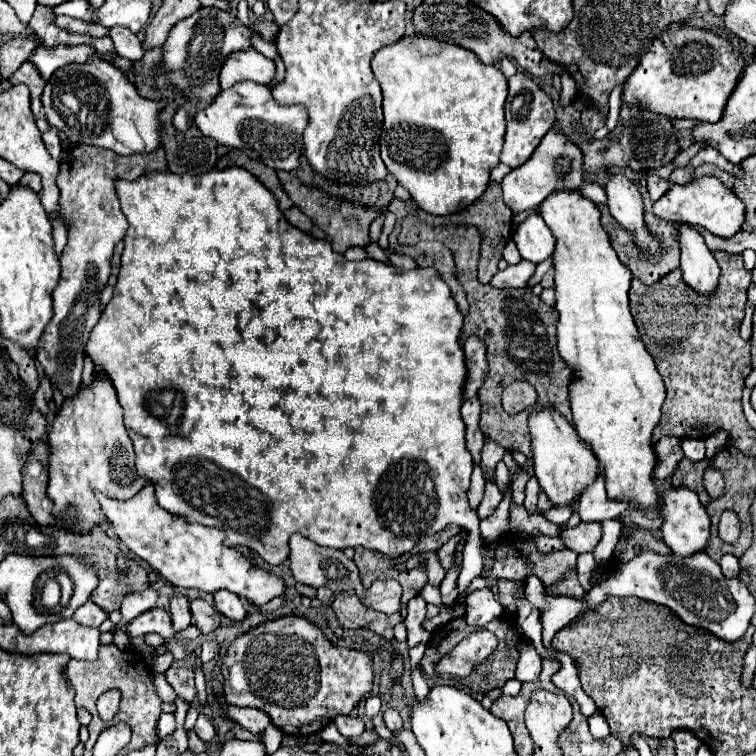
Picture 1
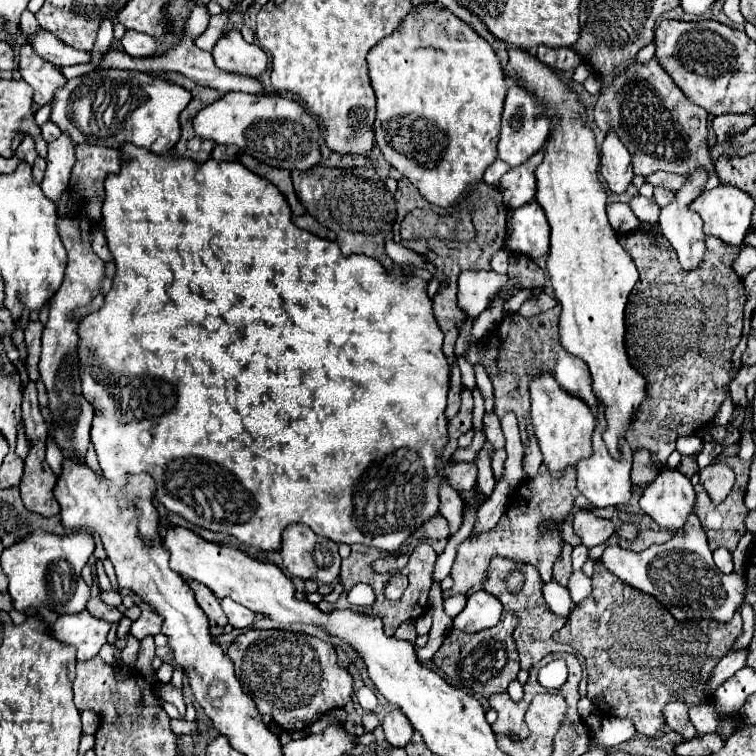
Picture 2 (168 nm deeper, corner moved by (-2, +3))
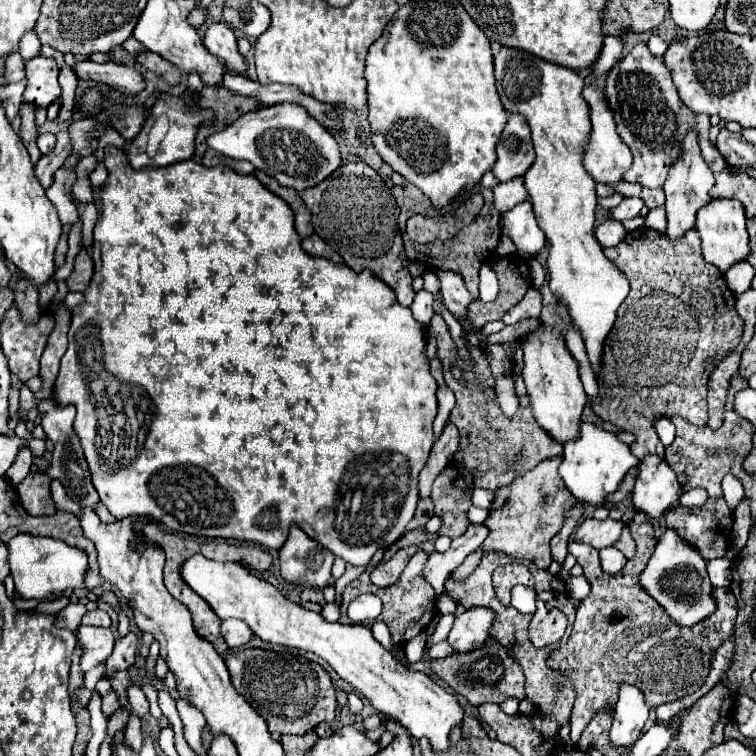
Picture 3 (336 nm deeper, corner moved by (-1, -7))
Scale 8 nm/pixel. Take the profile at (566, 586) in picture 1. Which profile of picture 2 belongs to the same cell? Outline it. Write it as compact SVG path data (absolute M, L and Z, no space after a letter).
M564 543L564 545L562 545L562 553L560 553L558 561L554 563L554 579L556 579L560 585L566 585L566 583L568 583L568 577L572 575L570 553L572 553L572 547L570 547L568 543Z

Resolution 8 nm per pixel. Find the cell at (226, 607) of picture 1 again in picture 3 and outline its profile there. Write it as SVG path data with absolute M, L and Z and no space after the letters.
M225 619L221 623L221 635L227 641L227 645L233 649L243 647L253 637L253 633L249 631L249 625L243 623L241 619Z

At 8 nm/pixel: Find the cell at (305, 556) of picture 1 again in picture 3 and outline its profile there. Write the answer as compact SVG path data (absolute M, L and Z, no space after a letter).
M297 525L291 527L285 545L279 549L281 577L289 583L325 589L331 581L333 555L313 541Z

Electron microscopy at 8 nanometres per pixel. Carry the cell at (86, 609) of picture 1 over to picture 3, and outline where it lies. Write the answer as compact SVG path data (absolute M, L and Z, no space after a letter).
M95 609L95 611L87 611L87 613L83 615L83 625L111 627L111 619L109 619L107 611L103 611L103 609Z

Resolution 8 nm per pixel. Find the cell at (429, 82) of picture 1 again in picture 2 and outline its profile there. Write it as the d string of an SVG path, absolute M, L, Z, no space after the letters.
M438 3L414 7L398 29L376 43L366 55L370 85L376 95L374 133L384 159L406 175L436 207L452 207L482 181L486 167L496 161L500 117L506 99L506 81L492 45L468 23Z

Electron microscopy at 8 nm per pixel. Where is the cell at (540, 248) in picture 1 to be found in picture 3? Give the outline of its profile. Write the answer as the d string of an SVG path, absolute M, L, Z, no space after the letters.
M523 201L511 211L501 215L501 229L523 257L535 257L545 247L545 233L539 229L535 221L535 213L531 201Z

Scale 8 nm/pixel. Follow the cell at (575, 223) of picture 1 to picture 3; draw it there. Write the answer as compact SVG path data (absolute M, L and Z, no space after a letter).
M501 47L495 55L495 81L503 107L521 113L531 127L537 159L525 173L525 187L537 223L549 241L549 289L557 303L567 307L573 327L583 337L593 373L599 373L603 343L615 323L619 305L629 295L629 279L611 259L607 259L595 237L597 193L593 177L583 165L585 147L591 137L589 107L581 97L585 83L573 69L535 59L525 51L509 47Z

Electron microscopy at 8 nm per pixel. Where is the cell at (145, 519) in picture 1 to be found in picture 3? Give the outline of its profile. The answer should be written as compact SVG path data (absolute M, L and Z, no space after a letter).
M193 555L181 563L181 577L199 597L211 605L219 619L241 619L263 641L313 651L325 659L341 679L363 693L363 697L369 699L377 713L397 719L411 733L411 737L429 739L433 751L437 753L451 747L451 729L461 725L465 715L457 697L439 687L427 673L413 671L397 661L395 655L381 647L369 627L343 625L339 621L329 623L319 613L287 599L269 581L261 579L249 567L235 561L217 563L203 555Z

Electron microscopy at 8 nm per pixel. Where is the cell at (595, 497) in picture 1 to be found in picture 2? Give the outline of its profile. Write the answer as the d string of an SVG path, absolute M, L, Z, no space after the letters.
M596 421L596 429L592 433L592 455L578 461L578 465L574 465L576 469L576 479L578 479L578 491L590 499L596 507L608 507L608 505L624 505L630 501L632 497L632 485L630 485L630 467L632 467L632 449L630 445L626 445L626 441L618 441L620 445L620 459L614 459L604 441L602 441L602 421Z

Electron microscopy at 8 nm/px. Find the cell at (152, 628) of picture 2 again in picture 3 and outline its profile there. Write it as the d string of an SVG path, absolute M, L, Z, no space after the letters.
M129 631L123 639L115 641L115 649L109 655L109 659L107 659L105 677L109 677L117 669L127 669L129 665L133 665L139 645L141 645L141 635L137 631Z

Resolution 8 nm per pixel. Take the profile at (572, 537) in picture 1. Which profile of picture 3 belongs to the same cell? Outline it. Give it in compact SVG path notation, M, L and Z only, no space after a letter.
M585 519L573 533L573 539L585 545L591 545L593 549L601 551L605 547L611 547L623 529L623 521L613 521L613 519L605 519L605 521L597 521L597 519Z

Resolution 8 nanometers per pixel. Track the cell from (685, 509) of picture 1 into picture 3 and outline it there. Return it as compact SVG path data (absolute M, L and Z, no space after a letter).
M649 455L639 463L639 477L633 489L633 505L649 519L661 519L683 495L681 483L667 461Z

